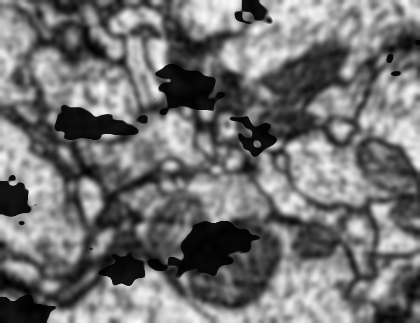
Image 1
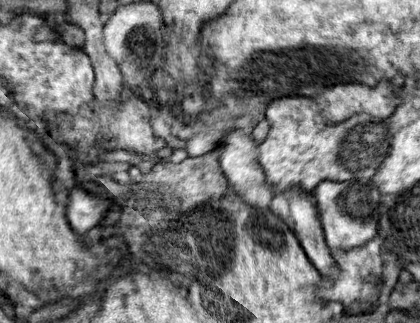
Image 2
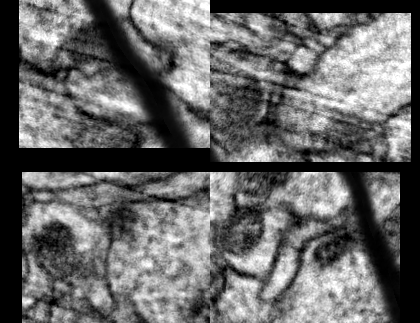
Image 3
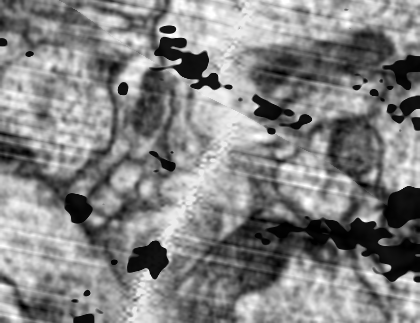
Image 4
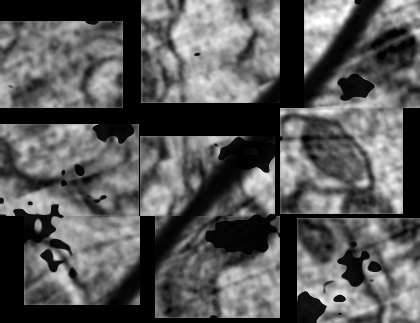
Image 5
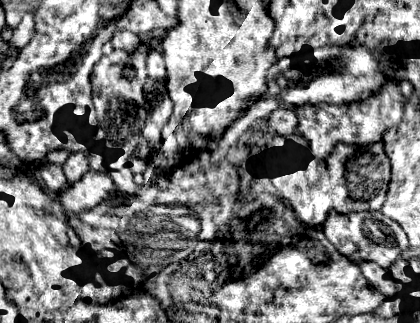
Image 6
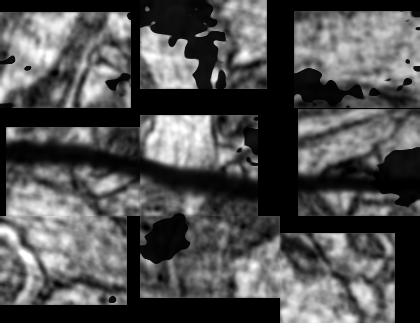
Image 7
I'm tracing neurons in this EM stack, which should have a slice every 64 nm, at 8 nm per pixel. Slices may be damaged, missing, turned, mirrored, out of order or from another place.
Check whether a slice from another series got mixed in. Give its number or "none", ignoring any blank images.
none

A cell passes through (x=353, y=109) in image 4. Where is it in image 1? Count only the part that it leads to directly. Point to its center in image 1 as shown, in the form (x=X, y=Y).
(x=320, y=108)

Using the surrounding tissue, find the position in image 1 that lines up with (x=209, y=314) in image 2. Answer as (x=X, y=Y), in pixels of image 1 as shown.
(x=202, y=302)

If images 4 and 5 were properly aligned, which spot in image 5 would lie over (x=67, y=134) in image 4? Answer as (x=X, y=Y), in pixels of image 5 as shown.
(x=60, y=135)

